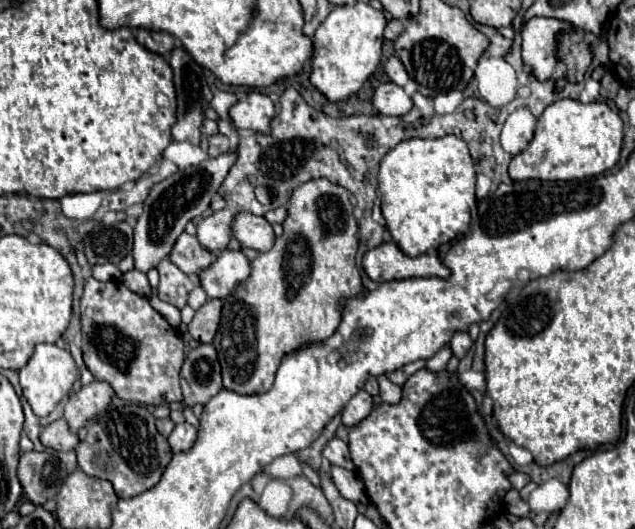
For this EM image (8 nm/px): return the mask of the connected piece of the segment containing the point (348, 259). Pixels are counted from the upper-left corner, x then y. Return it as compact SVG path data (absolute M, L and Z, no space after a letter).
M313 179L293 191L287 211L283 235L273 249L251 261L249 279L223 301L221 327L213 345L223 369L223 389L239 395L267 391L283 355L311 339L333 335L343 315L339 303L363 291L355 265L359 239L349 191L327 179Z

